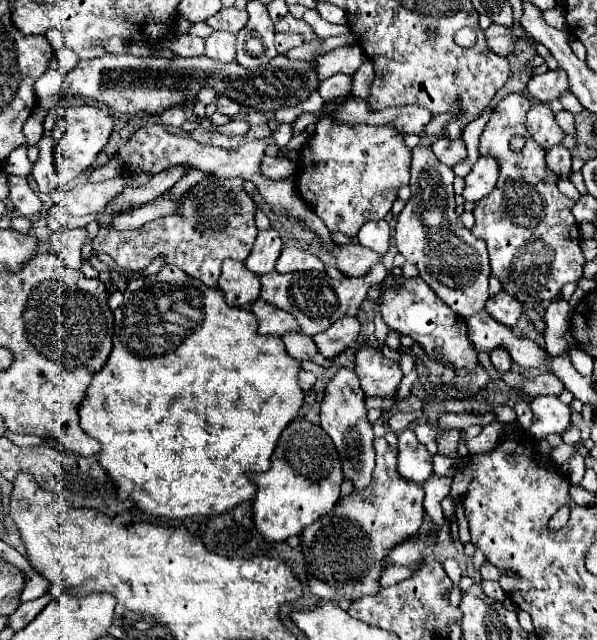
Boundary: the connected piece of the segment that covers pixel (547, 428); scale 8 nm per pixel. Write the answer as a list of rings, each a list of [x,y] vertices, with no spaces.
[[[537,396],[531,400],[533,424],[529,432],[541,440],[545,434],[561,434],[571,424],[571,408],[559,396]]]

